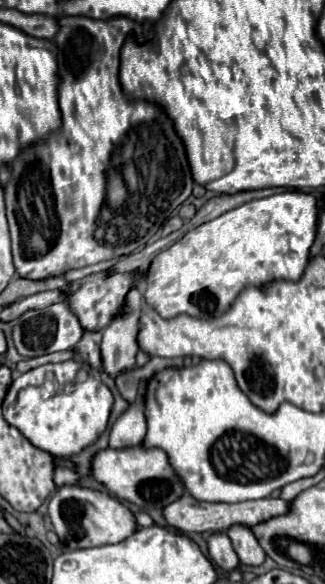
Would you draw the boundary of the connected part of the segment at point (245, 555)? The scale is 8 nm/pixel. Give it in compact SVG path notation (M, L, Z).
M232 525L228 529L228 537L232 539L232 545L242 561L242 565L250 565L250 567L258 567L264 563L266 553L262 551L258 539L254 537L254 533L244 527L244 525Z

